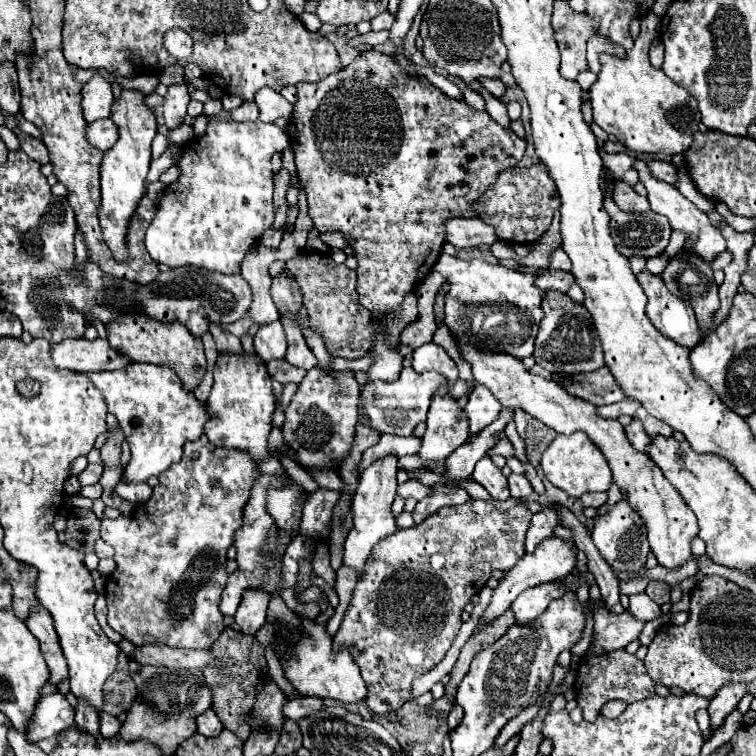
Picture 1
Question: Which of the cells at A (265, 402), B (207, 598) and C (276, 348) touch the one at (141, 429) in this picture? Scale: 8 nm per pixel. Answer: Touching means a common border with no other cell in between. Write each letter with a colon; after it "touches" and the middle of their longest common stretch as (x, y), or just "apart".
A: touches (207, 419)
B: touches (182, 454)
C: apart

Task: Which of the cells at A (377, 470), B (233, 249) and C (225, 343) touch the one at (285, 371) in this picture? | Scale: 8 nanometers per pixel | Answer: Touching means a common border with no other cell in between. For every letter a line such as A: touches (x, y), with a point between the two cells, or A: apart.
A: apart
B: apart
C: apart

